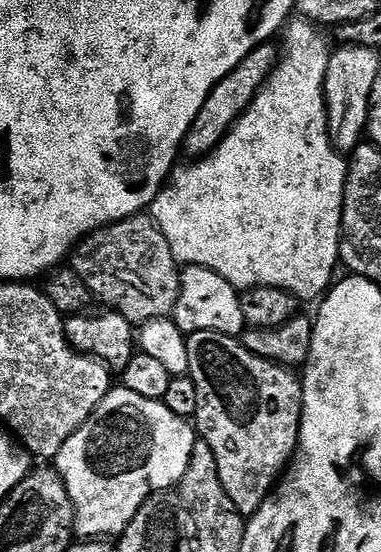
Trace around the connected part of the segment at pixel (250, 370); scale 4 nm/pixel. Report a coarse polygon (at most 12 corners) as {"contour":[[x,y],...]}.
{"contour":[[187,336],[194,426],[250,517],[300,444],[301,380]]}

